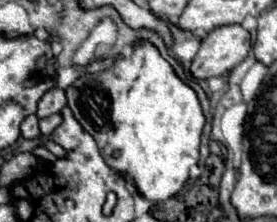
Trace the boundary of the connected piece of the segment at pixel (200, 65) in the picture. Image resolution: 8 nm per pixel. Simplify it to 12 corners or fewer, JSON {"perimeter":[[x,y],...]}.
{"perimeter":[[241,24],[211,30],[191,64],[199,80],[223,76],[251,50]]}

